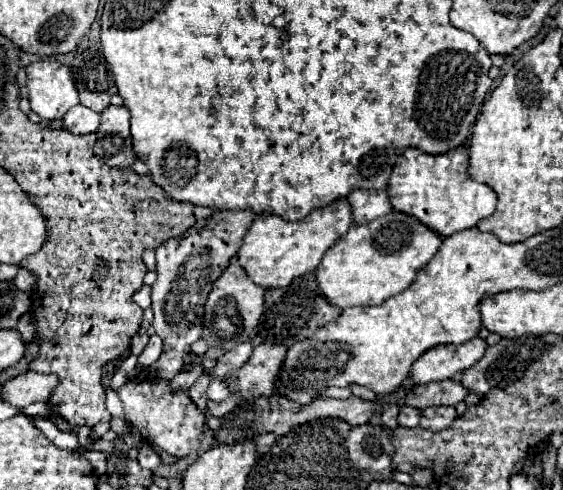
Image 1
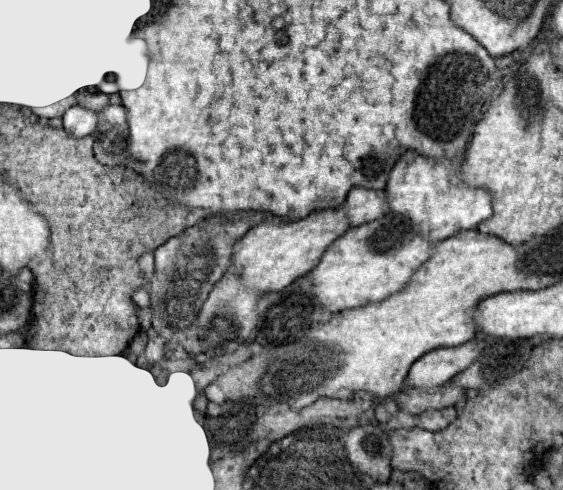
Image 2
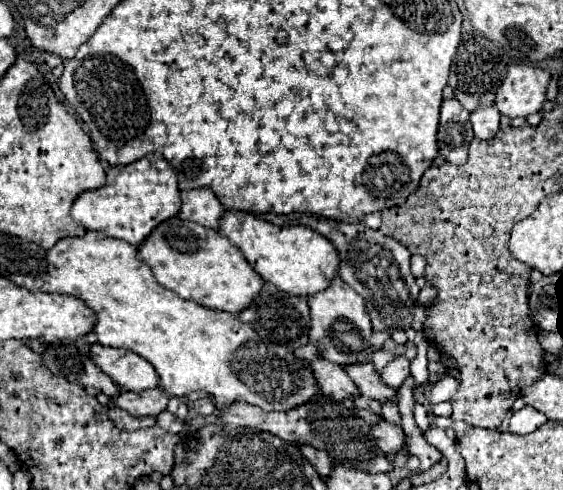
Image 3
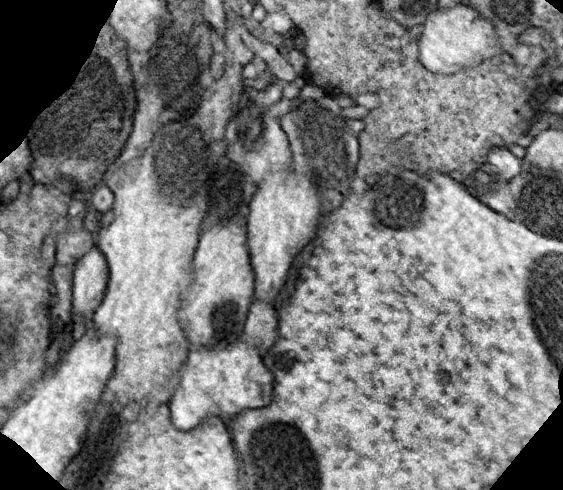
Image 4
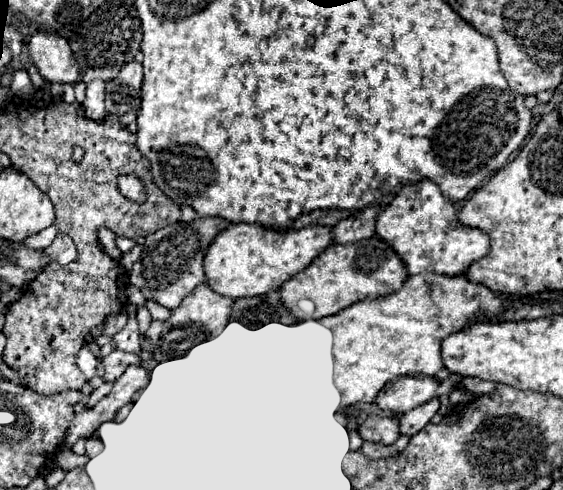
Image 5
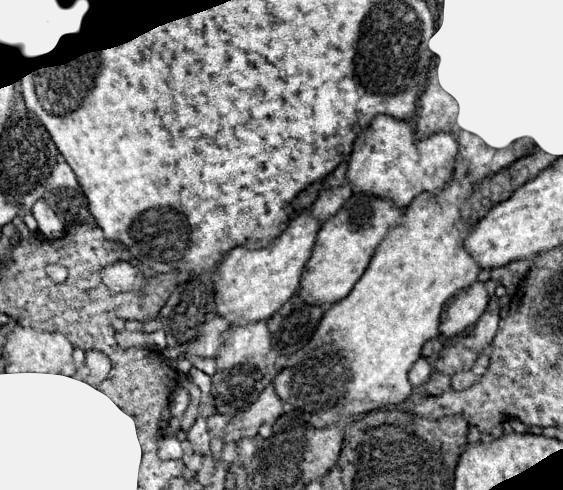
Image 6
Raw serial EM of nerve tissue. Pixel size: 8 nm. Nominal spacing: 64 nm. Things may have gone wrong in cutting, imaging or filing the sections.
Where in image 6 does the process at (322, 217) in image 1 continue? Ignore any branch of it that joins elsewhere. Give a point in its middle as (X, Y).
(251, 286)

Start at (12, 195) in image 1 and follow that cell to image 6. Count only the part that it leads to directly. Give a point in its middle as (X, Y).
(35, 360)

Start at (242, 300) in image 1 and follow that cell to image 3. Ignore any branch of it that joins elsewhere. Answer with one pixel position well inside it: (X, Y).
(340, 328)

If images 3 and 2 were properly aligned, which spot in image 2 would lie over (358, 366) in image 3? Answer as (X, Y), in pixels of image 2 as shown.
(204, 366)

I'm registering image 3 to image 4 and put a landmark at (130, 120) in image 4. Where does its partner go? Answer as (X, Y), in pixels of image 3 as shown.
(281, 441)

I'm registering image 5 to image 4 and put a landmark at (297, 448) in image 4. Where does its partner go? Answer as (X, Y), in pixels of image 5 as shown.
(449, 128)

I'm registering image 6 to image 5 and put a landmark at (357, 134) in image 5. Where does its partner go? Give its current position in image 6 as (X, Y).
(288, 111)

